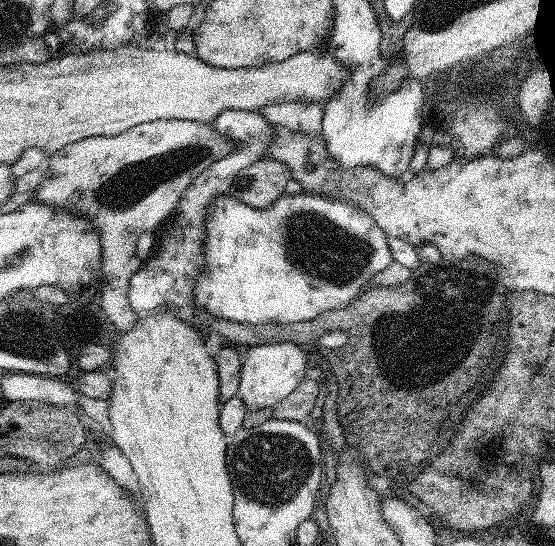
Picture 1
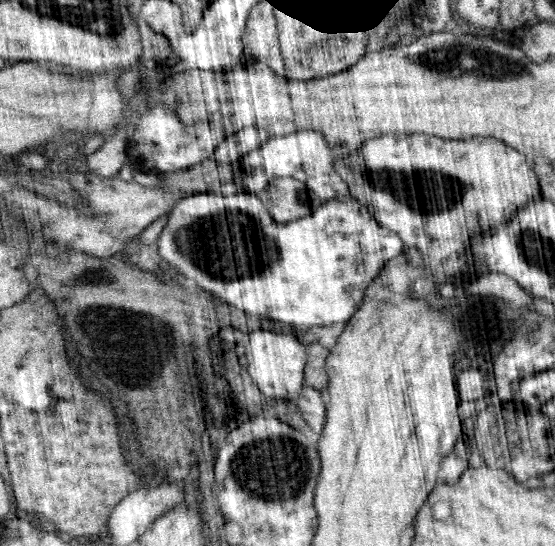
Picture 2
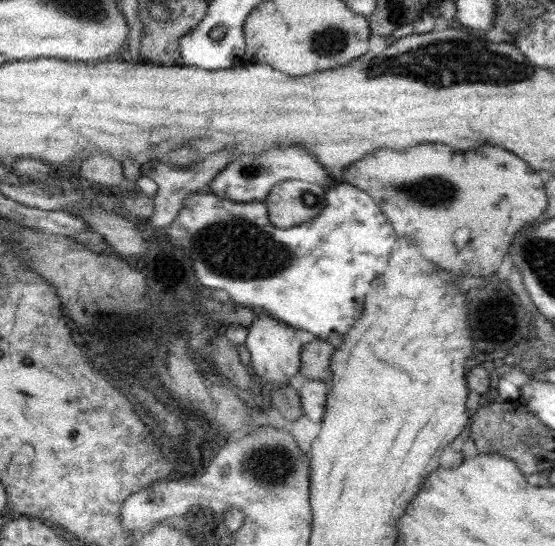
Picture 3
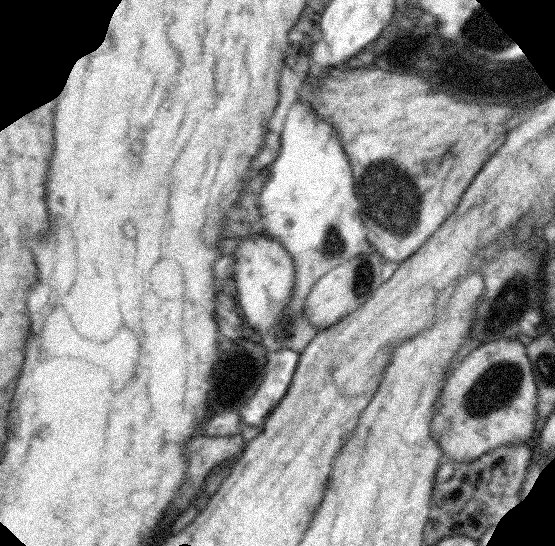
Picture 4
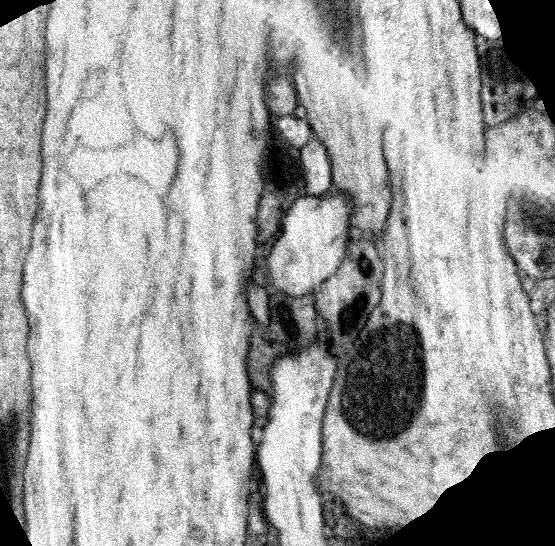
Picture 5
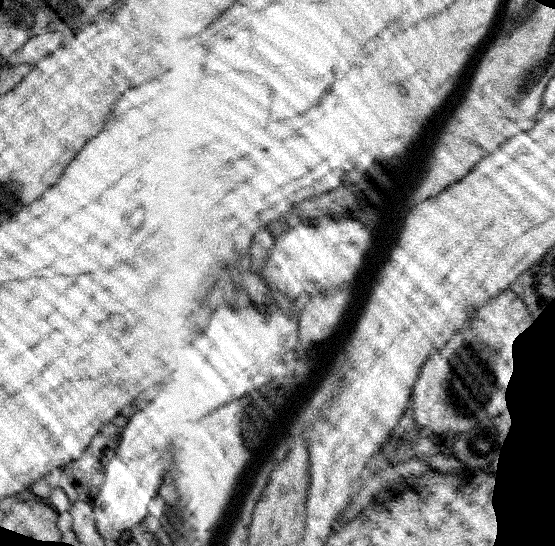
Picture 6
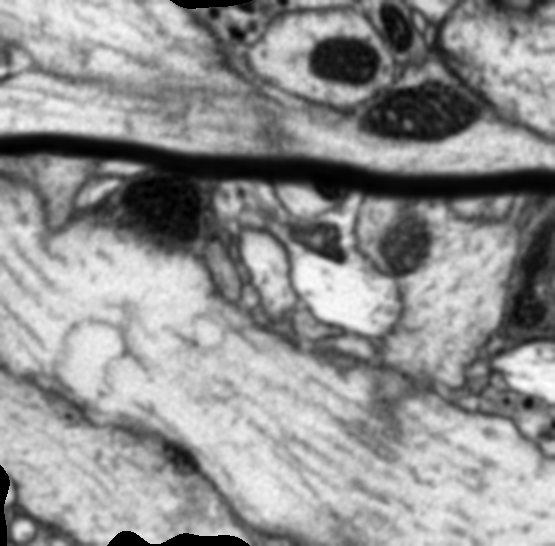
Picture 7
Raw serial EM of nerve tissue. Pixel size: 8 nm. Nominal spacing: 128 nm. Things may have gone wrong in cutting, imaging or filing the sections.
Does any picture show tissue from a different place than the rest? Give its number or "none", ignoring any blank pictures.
none

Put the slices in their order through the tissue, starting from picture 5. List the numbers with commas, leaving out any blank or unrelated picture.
5, 6, 4, 7, 3, 2, 1

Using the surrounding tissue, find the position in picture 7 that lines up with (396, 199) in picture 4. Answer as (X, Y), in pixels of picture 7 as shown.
(412, 225)

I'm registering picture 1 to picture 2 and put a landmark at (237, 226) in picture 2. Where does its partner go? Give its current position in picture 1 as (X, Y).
(302, 229)

